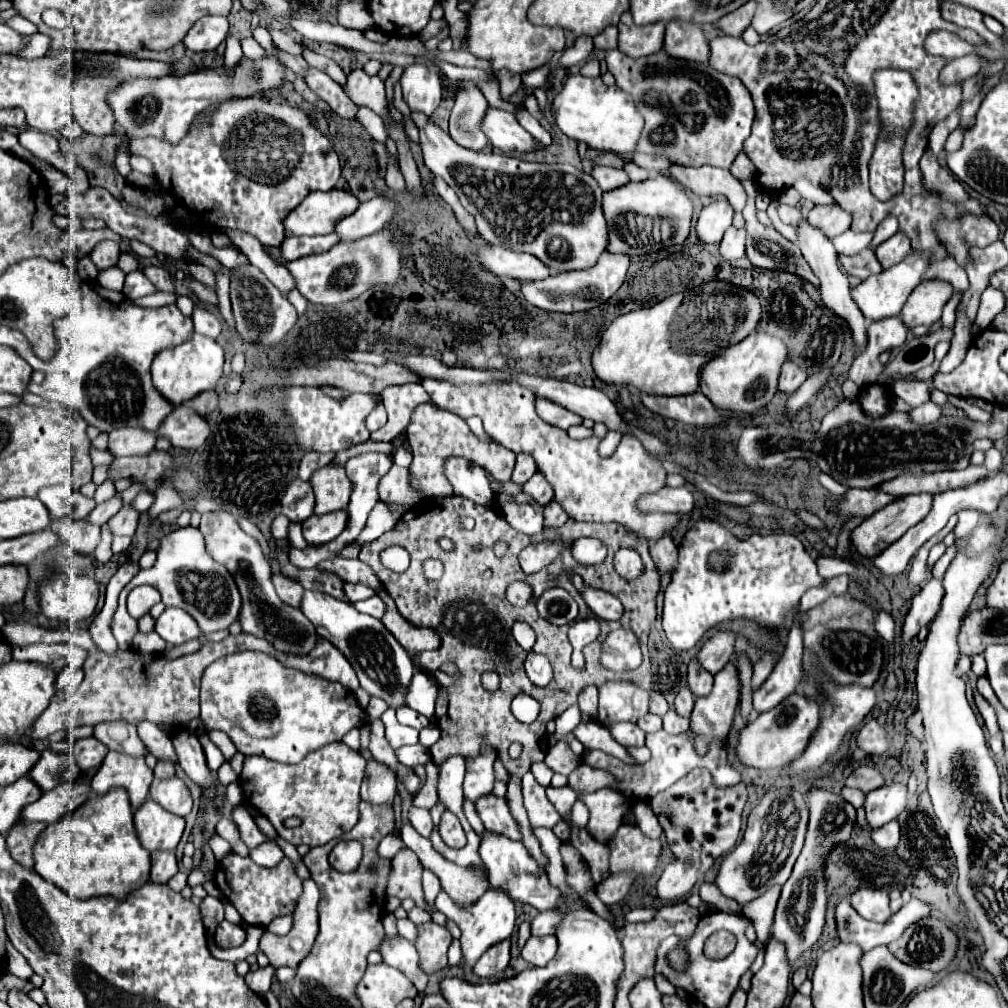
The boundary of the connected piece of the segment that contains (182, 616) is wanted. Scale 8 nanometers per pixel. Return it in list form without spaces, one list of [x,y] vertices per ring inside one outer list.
[[[165,608],[165,612],[155,622],[155,632],[169,646],[179,646],[187,640],[195,640],[203,636],[197,622],[181,608]]]

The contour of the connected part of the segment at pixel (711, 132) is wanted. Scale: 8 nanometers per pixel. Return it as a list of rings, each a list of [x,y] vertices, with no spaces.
[[[607,50],[607,68],[615,76],[615,84],[631,94],[637,102],[645,126],[641,132],[641,142],[637,142],[637,152],[667,156],[671,164],[677,166],[719,166],[729,168],[735,156],[741,152],[745,138],[751,134],[751,124],[755,118],[755,106],[749,90],[733,76],[711,70],[709,64],[687,62],[667,56],[663,50],[645,58],[629,58],[619,50]]]

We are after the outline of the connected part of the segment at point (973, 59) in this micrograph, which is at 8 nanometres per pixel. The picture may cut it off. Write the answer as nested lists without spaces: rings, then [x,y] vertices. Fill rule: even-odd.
[[[965,56],[959,60],[951,60],[939,72],[939,82],[941,84],[965,82],[967,78],[975,76],[981,70],[981,66],[983,66],[983,60],[979,60],[977,56]]]

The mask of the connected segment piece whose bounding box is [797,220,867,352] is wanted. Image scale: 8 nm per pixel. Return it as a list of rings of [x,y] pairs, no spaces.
[[[803,220],[797,228],[799,232],[799,248],[801,248],[801,254],[805,256],[805,260],[809,262],[813,274],[819,278],[819,294],[821,294],[821,302],[823,306],[835,314],[837,318],[845,320],[849,330],[851,330],[851,336],[853,336],[853,344],[857,348],[857,352],[865,350],[865,342],[867,342],[867,322],[861,314],[861,310],[857,308],[857,304],[851,300],[851,294],[849,294],[849,280],[847,280],[847,274],[841,270],[839,262],[837,262],[837,252],[831,244],[829,238],[825,238],[819,230],[815,230],[813,226],[809,226],[807,220]]]

